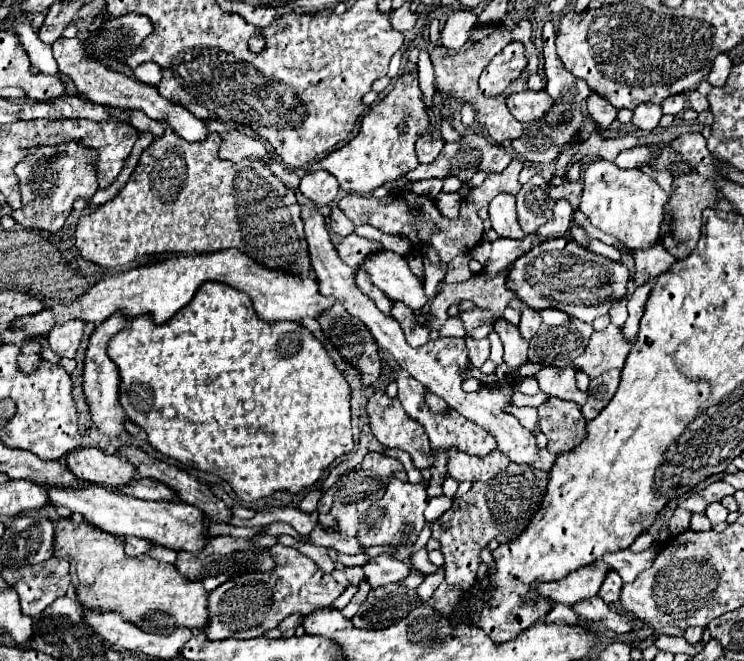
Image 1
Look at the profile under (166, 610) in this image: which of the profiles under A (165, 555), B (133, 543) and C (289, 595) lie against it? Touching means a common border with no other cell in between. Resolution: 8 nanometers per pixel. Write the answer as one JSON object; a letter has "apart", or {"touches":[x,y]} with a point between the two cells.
{"A":{"touches":[160,560]},"B":{"touches":[129,554]},"C":{"touches":[208,610]}}

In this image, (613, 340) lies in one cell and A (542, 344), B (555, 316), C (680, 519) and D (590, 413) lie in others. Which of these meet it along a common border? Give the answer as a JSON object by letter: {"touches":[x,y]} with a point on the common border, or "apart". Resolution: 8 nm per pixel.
{"A":{"touches":[586,345]},"B":"apart","C":"apart","D":{"touches":[605,370]}}

